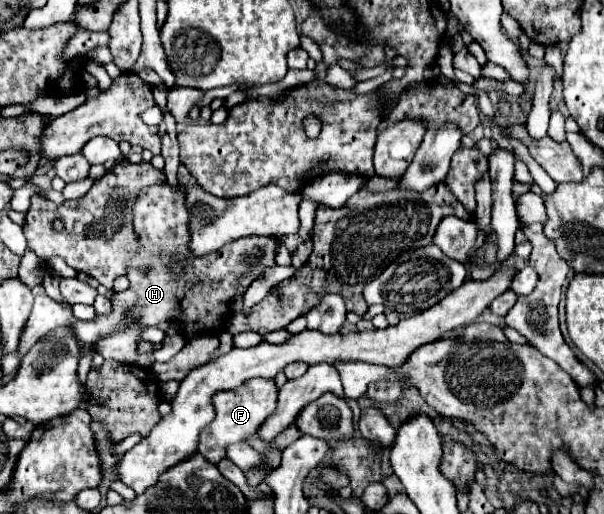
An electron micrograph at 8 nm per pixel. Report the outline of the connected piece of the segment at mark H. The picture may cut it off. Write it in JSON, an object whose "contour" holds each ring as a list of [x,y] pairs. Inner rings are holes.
{"contour":[[[168,184],[146,188],[138,194],[138,202],[134,204],[132,210],[134,210],[134,228],[140,236],[142,248],[138,256],[134,256],[126,266],[130,288],[124,292],[114,292],[110,296],[110,302],[112,302],[110,314],[96,314],[96,318],[92,320],[76,320],[72,324],[72,332],[78,338],[78,342],[94,342],[98,336],[106,336],[106,332],[112,332],[114,326],[120,326],[120,322],[124,322],[124,314],[128,312],[130,306],[138,308],[138,322],[142,322],[144,326],[156,326],[166,320],[178,320],[178,324],[182,326],[182,332],[220,332],[226,326],[226,320],[230,318],[226,314],[230,314],[230,300],[234,298],[234,294],[244,292],[250,286],[250,282],[262,272],[264,266],[274,264],[276,244],[272,236],[246,236],[246,238],[226,244],[220,252],[214,252],[214,254],[208,254],[196,260],[190,258],[188,254],[188,212],[186,212],[184,194],[180,188],[174,190]],[[182,258],[188,262],[188,270],[184,276],[176,278],[168,272],[168,264],[170,260],[182,260]]]}

